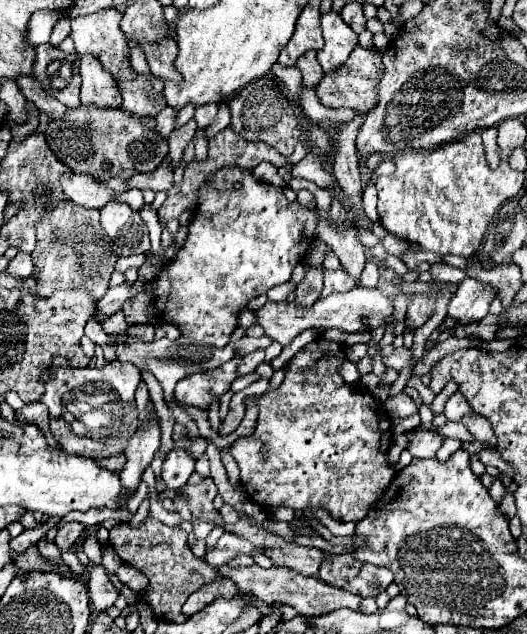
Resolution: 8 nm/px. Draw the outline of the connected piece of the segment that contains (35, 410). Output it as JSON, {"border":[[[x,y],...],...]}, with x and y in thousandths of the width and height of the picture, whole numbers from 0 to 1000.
{"border":[[[61,634],[61,637],[46,637],[42,647],[30,650],[30,659],[42,662],[42,666],[61,666],[61,669],[72,669],[72,675],[80,675],[80,681],[87,681],[95,700],[114,703],[99,685],[95,685],[95,675],[91,675],[91,650],[87,650],[87,640],[80,634]]]}

